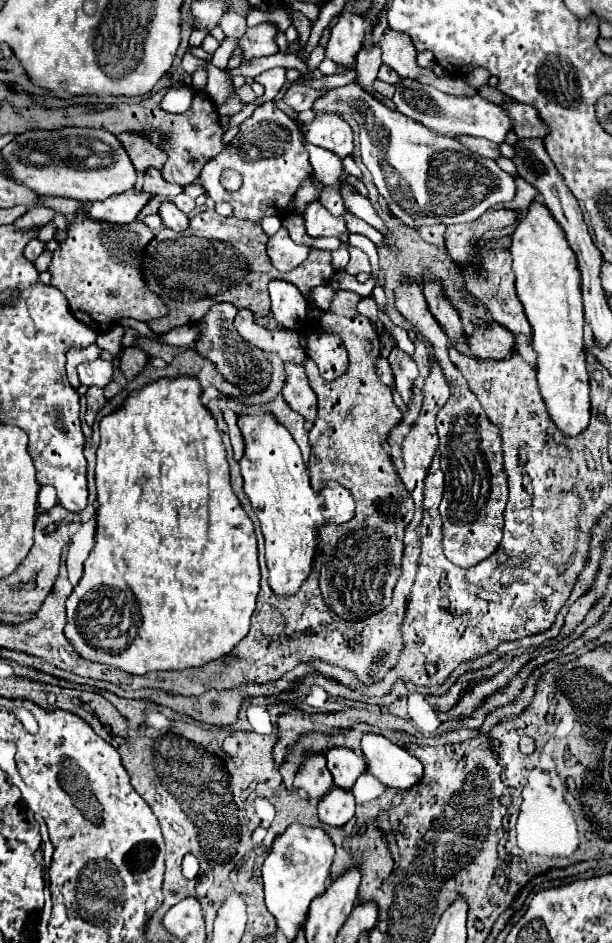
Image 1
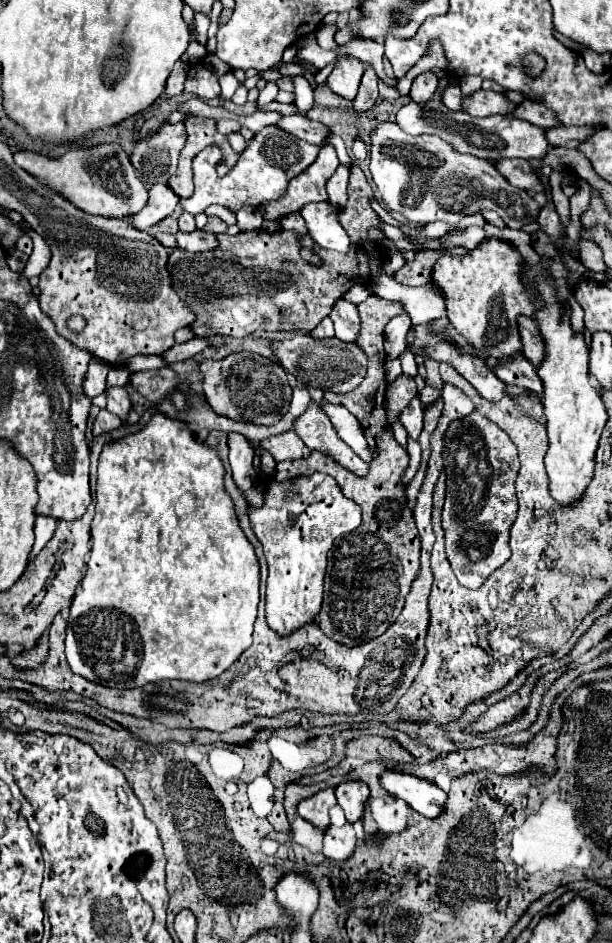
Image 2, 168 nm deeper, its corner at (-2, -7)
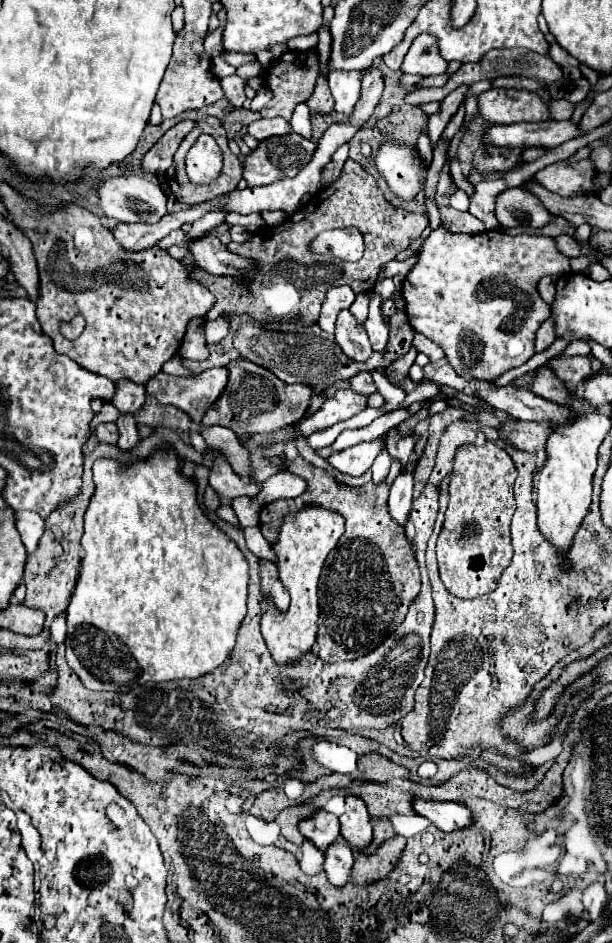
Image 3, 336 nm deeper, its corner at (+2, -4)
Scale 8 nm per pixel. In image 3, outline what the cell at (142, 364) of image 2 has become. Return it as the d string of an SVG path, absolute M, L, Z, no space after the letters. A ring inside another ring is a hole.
M176 355L176 357L172 357L168 363L164 363L164 367L162 367L162 371L164 373L168 373L168 375L192 375L188 369L184 369L182 367L182 363L180 363L180 357Z

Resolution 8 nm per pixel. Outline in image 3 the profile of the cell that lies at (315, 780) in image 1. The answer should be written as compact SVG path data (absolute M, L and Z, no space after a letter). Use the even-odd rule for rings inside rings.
M318 809L310 817L302 819L298 827L300 827L300 833L306 839L310 839L320 851L324 851L340 835L338 817L334 813L324 811L324 809Z

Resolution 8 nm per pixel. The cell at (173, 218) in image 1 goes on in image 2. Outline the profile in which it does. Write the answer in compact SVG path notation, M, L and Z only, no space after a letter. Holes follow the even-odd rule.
M194 230L190 234L178 232L176 240L178 240L178 246L184 248L184 250L188 250L188 252L208 252L208 250L218 248L216 234L210 234L210 232L204 232L204 230L202 232Z

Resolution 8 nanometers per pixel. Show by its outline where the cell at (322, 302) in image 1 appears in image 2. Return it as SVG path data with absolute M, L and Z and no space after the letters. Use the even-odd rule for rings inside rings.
M338 300L330 312L330 318L336 326L336 338L342 342L356 342L360 334L360 316L358 308L346 300Z

